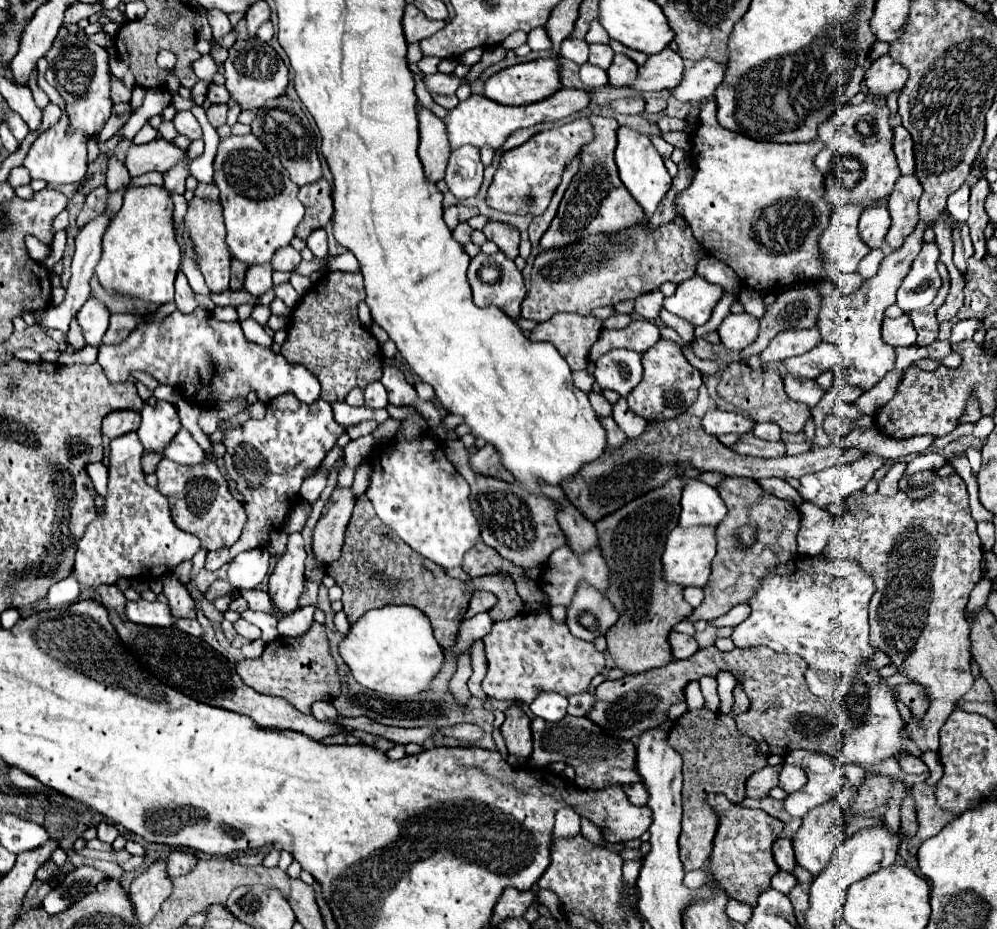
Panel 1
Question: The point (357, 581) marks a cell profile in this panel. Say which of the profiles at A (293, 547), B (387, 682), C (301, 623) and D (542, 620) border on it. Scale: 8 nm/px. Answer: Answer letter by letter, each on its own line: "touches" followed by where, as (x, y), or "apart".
A: apart
B: touches (408, 605)
C: apart
D: touches (511, 617)

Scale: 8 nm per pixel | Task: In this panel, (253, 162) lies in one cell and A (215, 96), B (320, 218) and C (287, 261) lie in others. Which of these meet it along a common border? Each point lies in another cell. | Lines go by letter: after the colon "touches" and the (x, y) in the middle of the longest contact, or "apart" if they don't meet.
A: apart
B: touches (304, 209)
C: touches (278, 249)

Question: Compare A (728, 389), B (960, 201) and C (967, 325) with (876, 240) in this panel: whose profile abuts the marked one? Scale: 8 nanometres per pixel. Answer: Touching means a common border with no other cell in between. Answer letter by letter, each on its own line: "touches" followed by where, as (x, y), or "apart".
A: apart
B: apart
C: apart

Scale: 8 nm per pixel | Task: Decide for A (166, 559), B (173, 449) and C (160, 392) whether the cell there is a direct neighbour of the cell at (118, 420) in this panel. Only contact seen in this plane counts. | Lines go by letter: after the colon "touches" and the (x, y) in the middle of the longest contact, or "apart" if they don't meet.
A: touches (123, 434)
B: apart
C: apart

